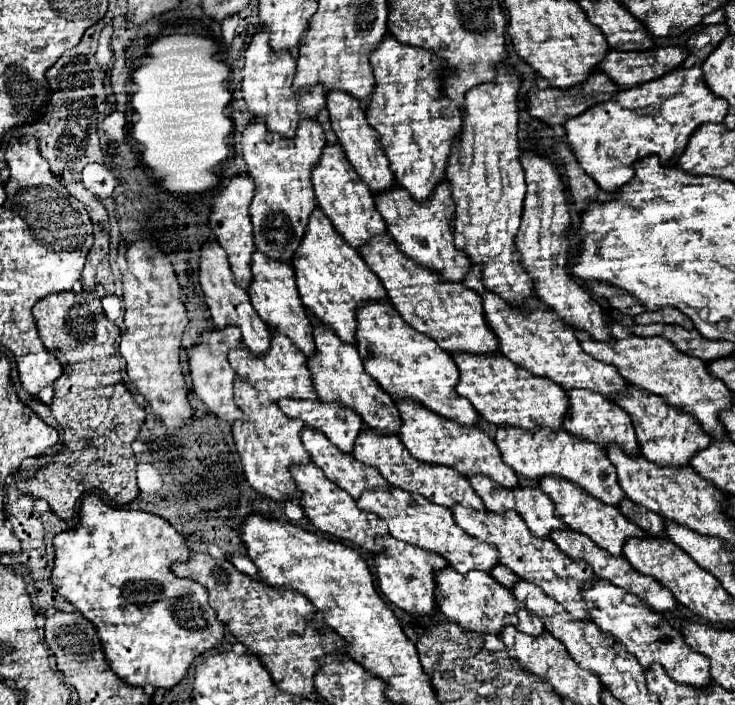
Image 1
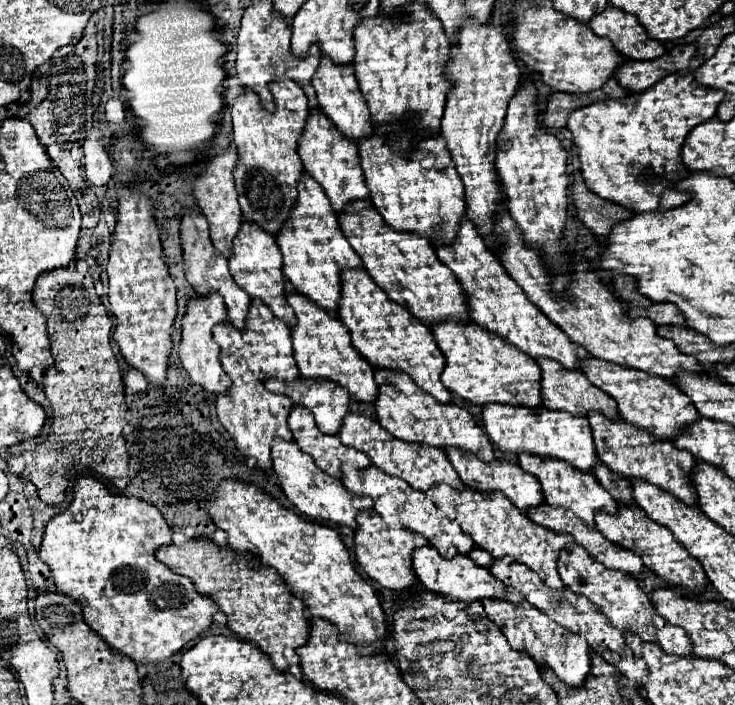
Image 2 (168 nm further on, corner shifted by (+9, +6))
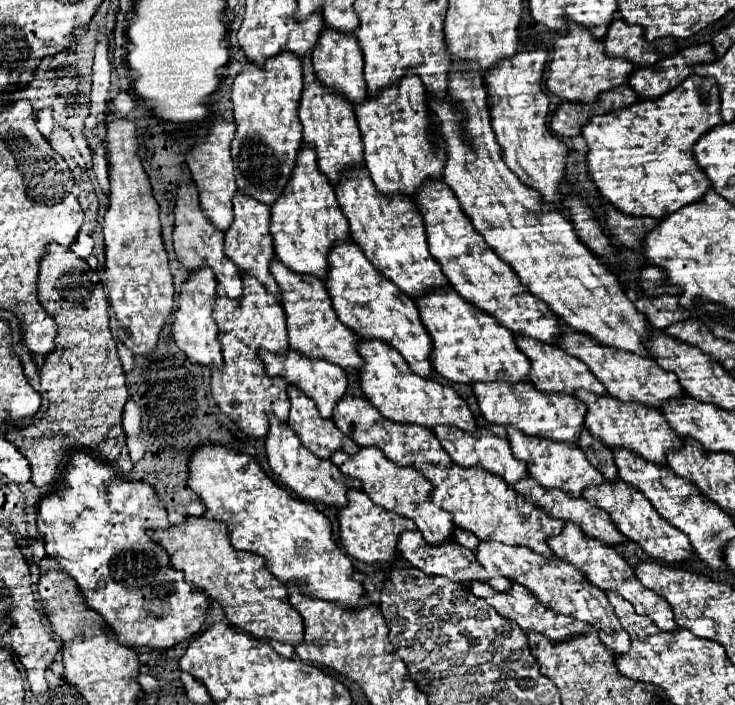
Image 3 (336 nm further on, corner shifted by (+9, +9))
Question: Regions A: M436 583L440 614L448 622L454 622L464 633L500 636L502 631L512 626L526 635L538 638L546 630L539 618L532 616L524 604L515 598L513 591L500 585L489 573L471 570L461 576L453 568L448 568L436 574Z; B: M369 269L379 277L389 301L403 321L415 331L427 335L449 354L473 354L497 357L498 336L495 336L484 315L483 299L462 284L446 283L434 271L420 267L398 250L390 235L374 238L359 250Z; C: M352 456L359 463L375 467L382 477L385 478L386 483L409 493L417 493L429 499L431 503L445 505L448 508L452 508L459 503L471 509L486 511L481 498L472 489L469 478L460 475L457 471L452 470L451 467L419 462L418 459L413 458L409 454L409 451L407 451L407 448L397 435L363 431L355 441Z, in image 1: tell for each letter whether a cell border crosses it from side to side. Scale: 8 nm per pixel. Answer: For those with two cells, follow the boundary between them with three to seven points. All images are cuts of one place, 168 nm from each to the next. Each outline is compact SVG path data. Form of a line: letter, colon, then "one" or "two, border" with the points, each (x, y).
A: one
B: one
C: one

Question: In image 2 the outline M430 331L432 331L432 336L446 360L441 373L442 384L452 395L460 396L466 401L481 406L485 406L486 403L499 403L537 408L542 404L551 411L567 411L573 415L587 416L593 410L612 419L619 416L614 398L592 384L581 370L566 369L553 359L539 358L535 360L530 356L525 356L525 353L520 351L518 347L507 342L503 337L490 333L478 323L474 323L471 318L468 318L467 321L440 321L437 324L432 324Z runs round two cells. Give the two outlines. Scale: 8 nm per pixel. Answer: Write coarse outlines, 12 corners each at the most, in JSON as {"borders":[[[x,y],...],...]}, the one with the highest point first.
{"borders":[[[471,318],[430,331],[442,384],[481,406],[542,404],[537,360]],[[537,359],[542,405],[618,417],[614,398],[581,370]]]}

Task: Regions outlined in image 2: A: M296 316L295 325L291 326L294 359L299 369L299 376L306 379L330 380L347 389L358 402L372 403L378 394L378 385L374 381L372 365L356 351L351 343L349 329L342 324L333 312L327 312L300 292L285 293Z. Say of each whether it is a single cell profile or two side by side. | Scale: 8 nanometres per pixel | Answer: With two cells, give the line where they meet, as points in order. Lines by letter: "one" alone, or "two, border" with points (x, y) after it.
A: one

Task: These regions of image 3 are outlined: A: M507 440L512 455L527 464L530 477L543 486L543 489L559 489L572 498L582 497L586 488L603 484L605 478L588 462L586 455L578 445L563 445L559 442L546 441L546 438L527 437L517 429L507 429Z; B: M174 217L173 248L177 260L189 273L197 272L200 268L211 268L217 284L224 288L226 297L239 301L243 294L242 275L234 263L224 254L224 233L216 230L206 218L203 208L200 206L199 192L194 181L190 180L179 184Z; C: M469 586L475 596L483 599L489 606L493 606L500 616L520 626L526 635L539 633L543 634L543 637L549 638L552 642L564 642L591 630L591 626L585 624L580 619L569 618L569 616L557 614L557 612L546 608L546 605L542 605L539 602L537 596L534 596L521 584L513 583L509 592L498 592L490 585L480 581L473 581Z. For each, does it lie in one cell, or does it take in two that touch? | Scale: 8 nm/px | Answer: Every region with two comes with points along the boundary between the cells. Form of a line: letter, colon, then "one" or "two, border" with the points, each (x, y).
A: one
B: one
C: one

